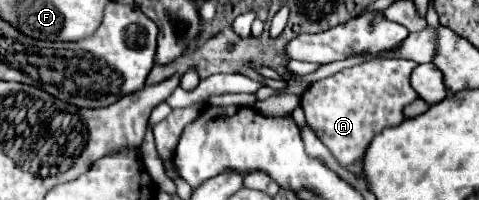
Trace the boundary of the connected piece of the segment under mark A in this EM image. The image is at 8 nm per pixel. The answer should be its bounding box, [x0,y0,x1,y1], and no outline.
[300,58,418,166]

